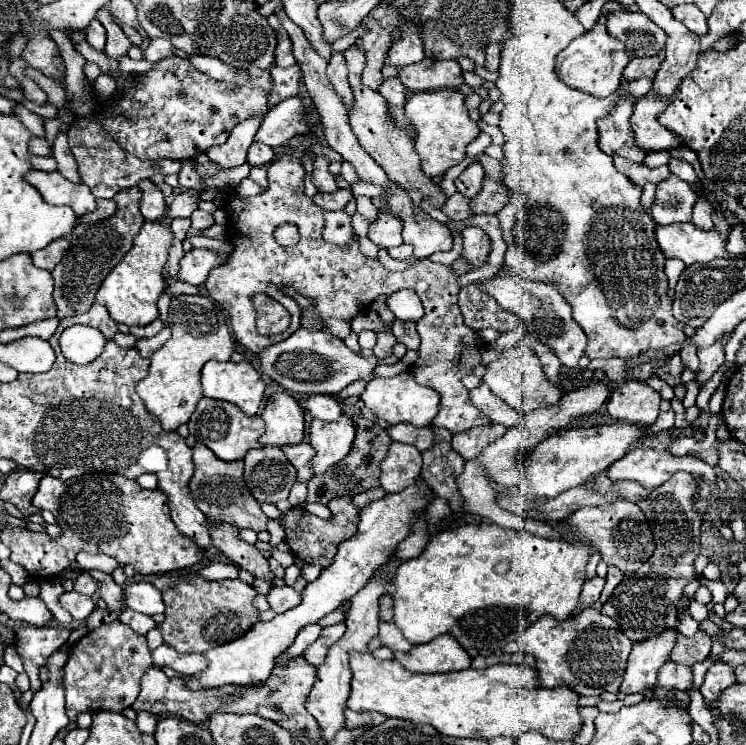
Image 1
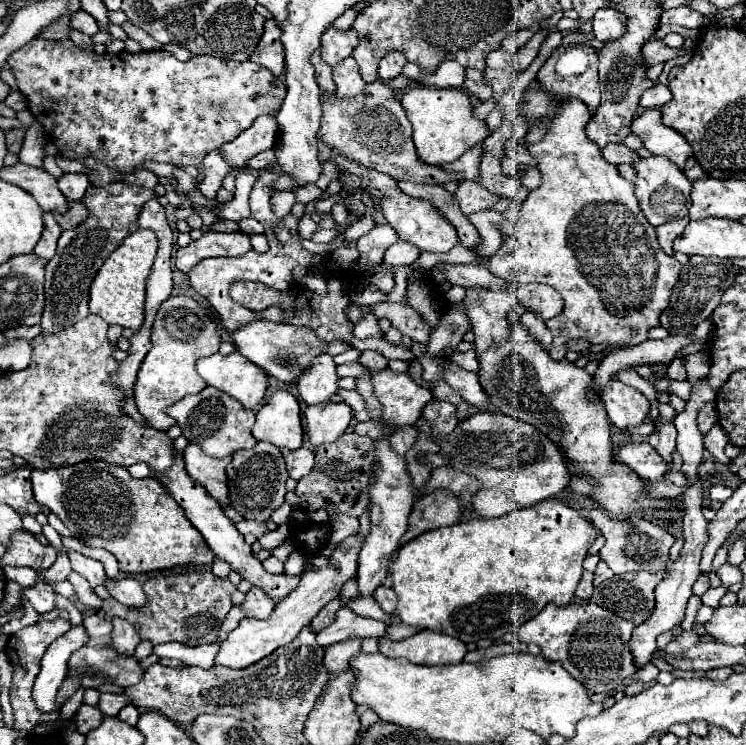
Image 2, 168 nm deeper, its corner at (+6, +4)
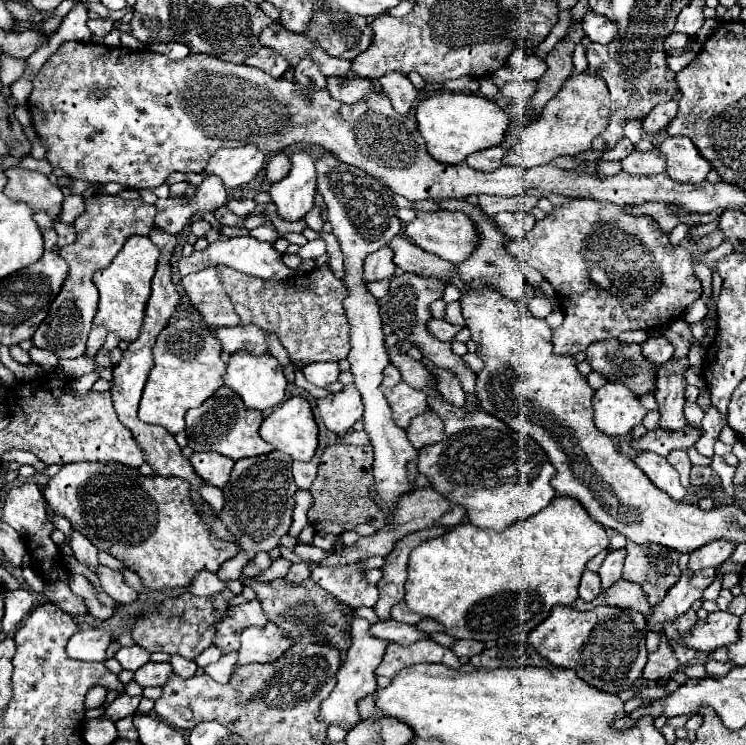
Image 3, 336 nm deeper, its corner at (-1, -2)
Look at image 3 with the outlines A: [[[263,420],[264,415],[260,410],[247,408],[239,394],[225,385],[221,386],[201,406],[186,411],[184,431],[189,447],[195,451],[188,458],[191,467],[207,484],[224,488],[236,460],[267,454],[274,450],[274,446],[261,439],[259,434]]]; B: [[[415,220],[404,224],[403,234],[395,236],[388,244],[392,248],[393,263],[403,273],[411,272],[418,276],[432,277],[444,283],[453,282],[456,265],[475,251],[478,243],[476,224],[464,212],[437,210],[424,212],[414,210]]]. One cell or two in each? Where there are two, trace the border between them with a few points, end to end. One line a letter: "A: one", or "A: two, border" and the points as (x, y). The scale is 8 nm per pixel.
A: two, border (195, 452), (216, 451), (230, 457), (234, 461)
B: two, border (403, 233), (410, 241), (422, 249), (435, 253), (455, 265)

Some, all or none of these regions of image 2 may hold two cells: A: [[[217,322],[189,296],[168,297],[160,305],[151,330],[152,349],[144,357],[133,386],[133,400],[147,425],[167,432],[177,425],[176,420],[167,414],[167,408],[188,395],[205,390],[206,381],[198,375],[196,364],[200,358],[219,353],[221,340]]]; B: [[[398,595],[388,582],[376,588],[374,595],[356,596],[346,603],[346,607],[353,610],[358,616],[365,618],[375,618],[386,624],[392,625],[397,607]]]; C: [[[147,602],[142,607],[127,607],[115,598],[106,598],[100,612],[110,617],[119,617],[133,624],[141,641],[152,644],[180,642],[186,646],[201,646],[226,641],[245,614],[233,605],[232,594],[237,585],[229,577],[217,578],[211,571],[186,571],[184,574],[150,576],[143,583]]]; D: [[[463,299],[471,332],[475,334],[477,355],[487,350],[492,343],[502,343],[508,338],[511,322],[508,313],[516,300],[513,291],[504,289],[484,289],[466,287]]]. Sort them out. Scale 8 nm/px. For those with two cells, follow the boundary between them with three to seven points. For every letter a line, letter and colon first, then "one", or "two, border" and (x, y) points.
A: one
B: two, border (374, 595), (375, 601), (390, 615)
C: two, border (233, 605), (221, 622), (215, 639), (216, 642)
D: one

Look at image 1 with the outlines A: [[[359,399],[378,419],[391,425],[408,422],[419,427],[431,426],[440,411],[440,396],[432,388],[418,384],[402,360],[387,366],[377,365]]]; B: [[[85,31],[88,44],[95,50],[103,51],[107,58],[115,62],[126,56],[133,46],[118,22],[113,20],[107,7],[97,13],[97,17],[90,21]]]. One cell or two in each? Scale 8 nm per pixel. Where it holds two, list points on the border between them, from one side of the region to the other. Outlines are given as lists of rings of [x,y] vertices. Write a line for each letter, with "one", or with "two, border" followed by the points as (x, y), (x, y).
A: two, border (407, 370), (390, 376), (373, 376)
B: two, border (96, 17), (106, 33), (103, 50)

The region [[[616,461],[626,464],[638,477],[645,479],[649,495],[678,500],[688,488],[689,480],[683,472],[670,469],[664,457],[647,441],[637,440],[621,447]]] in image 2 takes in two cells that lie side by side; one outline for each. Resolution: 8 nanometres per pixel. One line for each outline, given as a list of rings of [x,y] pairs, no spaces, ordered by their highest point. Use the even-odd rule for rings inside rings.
[[[637,440],[621,447],[615,455],[616,461],[626,464],[638,477],[649,481],[663,481],[670,466],[647,441]]]
[[[669,469],[667,477],[663,481],[645,480],[649,495],[653,497],[669,498],[678,500],[684,490],[688,488],[689,480],[683,472]]]

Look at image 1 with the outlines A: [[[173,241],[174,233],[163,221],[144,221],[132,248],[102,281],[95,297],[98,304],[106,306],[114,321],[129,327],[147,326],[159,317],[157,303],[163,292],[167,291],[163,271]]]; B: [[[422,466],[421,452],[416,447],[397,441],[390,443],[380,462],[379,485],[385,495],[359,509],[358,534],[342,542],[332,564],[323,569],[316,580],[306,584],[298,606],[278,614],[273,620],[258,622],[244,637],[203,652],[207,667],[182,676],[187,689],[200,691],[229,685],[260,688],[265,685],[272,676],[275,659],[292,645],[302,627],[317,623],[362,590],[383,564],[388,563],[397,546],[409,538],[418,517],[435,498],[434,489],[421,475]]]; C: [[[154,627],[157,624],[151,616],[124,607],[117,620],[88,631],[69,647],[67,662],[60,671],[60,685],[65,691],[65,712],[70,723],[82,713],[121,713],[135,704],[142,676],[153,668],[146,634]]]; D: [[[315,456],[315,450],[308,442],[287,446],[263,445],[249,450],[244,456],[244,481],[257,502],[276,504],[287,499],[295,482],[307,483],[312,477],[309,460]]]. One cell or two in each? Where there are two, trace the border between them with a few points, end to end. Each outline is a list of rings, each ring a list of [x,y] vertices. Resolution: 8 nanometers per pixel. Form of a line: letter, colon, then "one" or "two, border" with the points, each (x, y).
A: one
B: two, border (420, 475), (405, 487), (397, 491), (385, 493)
C: two, border (117, 620), (119, 619), (137, 633), (145, 636)
D: two, border (281, 447), (281, 452), (295, 468), (297, 479)

